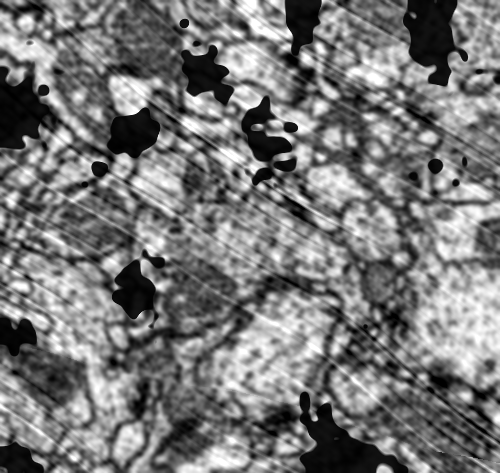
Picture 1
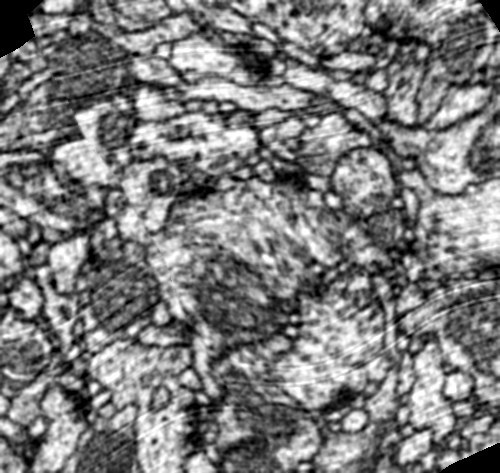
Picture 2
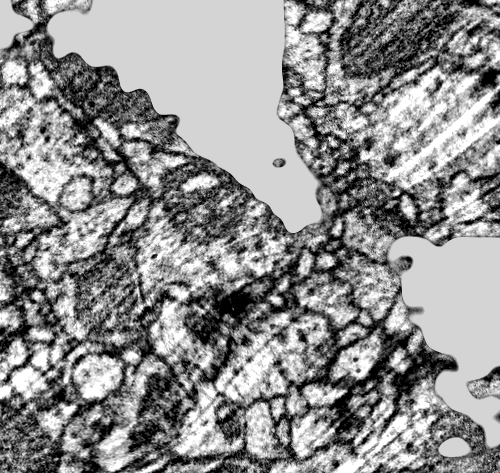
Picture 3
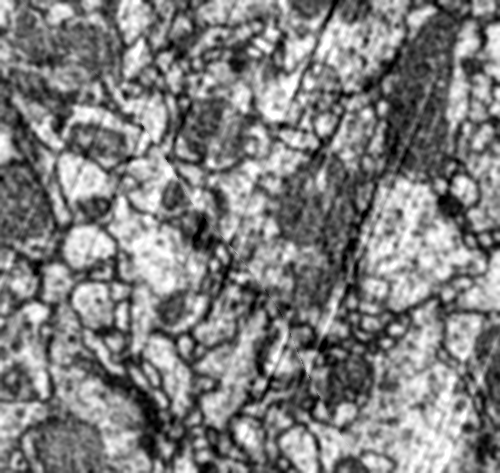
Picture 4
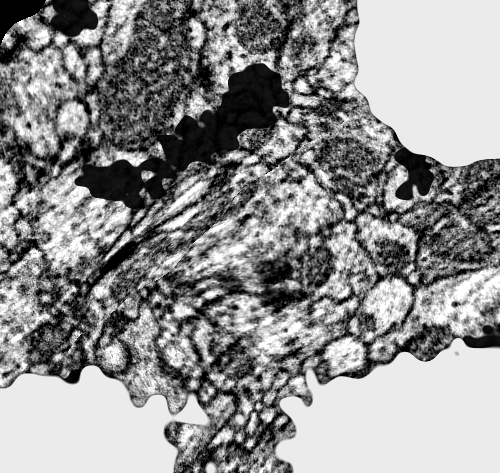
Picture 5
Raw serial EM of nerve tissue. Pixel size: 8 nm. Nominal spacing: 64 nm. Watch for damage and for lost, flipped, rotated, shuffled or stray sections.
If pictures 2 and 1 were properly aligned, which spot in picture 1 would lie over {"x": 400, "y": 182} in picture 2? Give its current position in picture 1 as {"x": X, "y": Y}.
{"x": 407, "y": 239}

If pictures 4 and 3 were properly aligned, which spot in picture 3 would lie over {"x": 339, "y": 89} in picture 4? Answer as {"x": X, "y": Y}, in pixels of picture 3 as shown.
{"x": 93, "y": 173}

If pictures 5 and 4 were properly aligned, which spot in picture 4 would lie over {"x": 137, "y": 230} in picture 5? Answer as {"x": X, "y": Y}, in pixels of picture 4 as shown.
{"x": 344, "y": 236}

